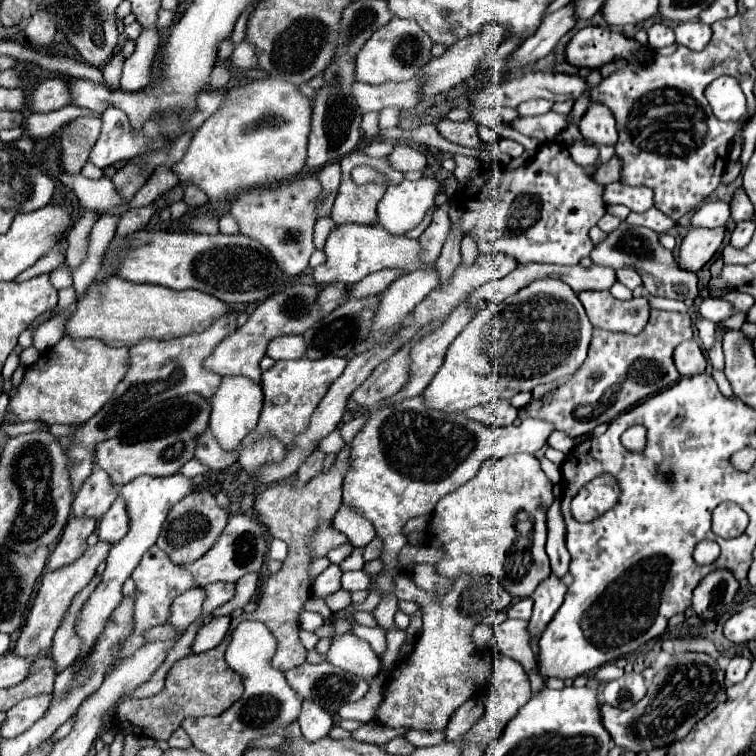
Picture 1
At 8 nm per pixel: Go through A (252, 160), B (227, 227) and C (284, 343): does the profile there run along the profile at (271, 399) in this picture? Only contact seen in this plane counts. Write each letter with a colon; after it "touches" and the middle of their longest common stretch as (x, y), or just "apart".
A: apart
B: apart
C: touches (290, 359)

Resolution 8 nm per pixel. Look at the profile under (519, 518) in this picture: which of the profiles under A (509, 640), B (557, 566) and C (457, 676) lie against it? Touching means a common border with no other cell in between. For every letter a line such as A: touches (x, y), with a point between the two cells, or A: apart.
A: apart
B: touches (547, 535)
C: touches (490, 575)

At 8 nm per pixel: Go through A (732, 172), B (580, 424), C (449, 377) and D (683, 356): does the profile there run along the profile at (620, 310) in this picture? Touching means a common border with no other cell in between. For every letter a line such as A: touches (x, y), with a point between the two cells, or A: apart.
A: apart
B: touches (625, 332)
C: touches (585, 311)
D: apart

